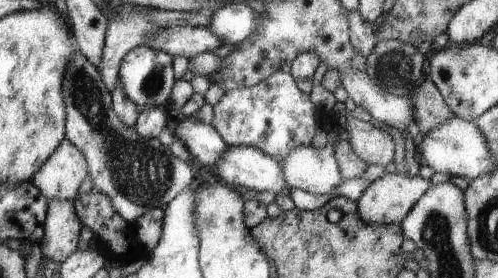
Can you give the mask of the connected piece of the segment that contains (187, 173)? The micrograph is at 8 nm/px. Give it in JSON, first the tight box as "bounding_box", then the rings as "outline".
{"bounding_box":[63,50,198,225],"outline":[[[79,50],[71,56],[71,62],[67,64],[66,84],[63,93],[67,100],[67,122],[66,136],[71,144],[82,149],[89,165],[89,173],[93,179],[93,188],[97,188],[101,194],[109,196],[113,203],[115,212],[127,222],[135,225],[138,218],[153,210],[153,208],[164,208],[185,188],[194,186],[198,181],[194,178],[193,170],[187,162],[173,156],[170,148],[165,148],[158,138],[146,138],[139,136],[135,128],[131,128],[114,111],[113,94],[103,81],[102,74],[90,60]]]}

